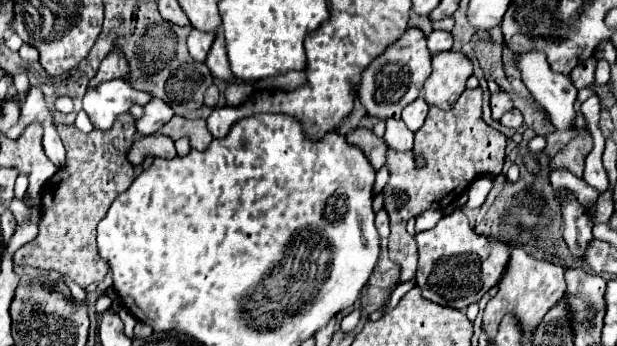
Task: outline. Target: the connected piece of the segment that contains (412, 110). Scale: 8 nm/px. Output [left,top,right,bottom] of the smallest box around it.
[402,95,428,131]

